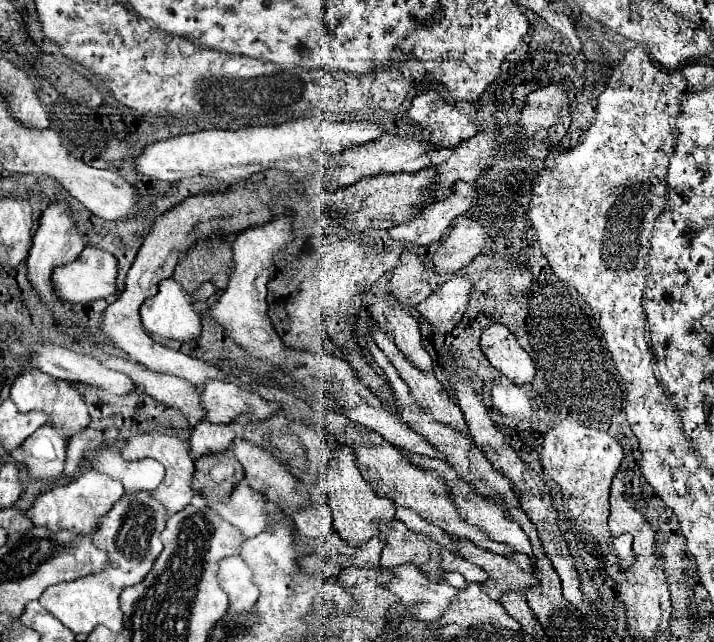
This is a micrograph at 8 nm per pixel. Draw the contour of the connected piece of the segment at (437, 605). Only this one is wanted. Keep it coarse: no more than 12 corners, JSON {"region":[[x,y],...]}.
{"region":[[416,564],[390,568],[386,588],[412,616],[438,620],[458,592],[428,582]]}

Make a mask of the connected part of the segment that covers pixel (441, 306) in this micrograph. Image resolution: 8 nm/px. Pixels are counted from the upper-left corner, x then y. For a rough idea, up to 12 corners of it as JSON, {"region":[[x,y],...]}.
{"region":[[450,278],[416,310],[432,334],[460,322],[474,280]]}

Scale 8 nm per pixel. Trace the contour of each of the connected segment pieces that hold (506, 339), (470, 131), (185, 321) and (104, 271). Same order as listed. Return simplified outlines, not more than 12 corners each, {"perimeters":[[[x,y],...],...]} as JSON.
{"perimeters":[[[502,324],[480,340],[484,356],[516,386],[536,376],[532,358]],[[436,92],[412,100],[408,124],[442,148],[480,132]],[[174,278],[142,304],[148,334],[192,342],[200,316]],[[86,246],[56,268],[58,296],[76,304],[116,292],[118,260]]]}

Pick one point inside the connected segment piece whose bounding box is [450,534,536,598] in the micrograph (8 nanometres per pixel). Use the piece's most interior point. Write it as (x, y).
(514, 572)

